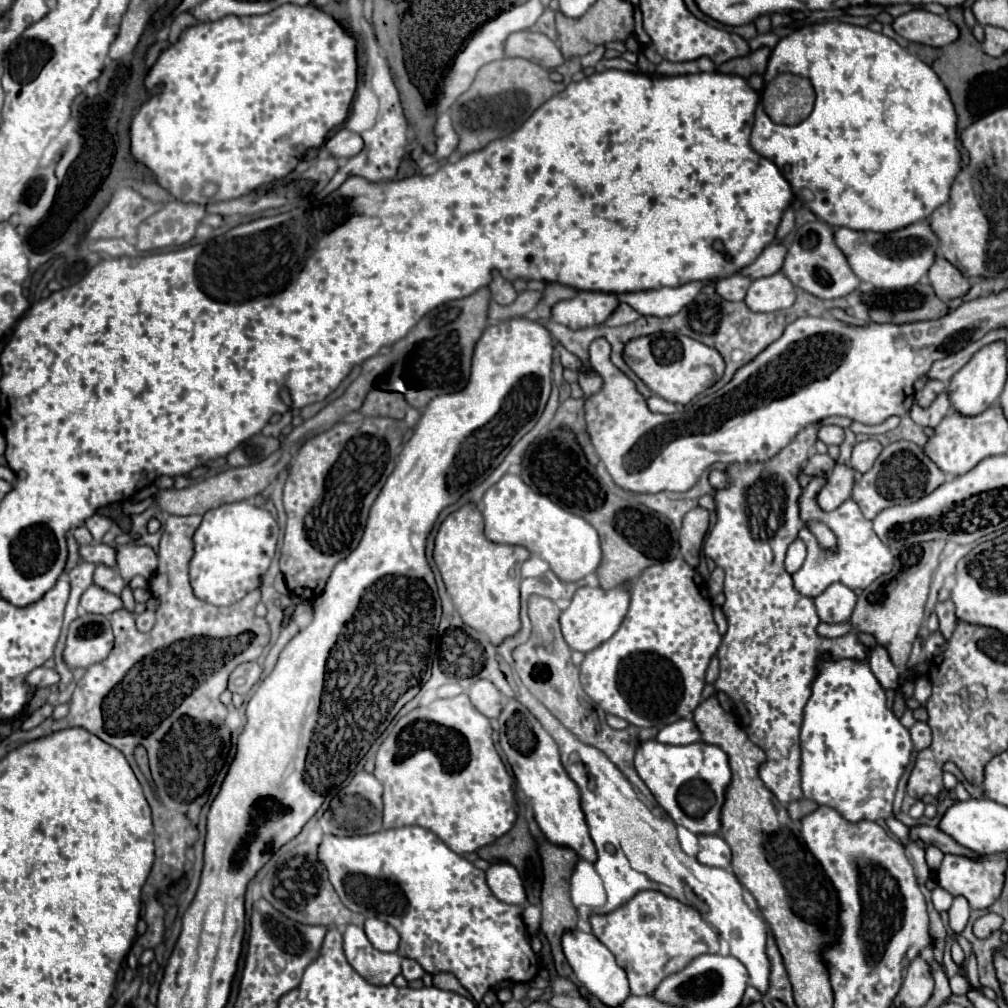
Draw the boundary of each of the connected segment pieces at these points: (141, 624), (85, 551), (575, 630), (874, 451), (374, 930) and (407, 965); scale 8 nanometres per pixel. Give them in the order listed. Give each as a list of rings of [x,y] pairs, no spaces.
[[[150,610],[136,616],[136,628],[140,632],[148,632],[154,626],[154,622],[156,622],[156,618],[154,618],[154,612],[150,612]]]
[[[88,544],[80,546],[80,556],[86,562],[92,564],[104,564],[104,566],[116,566],[116,550],[108,544]]]
[[[582,586],[576,590],[570,606],[560,614],[560,626],[566,644],[572,650],[578,652],[590,652],[602,642],[606,642],[622,624],[626,610],[630,604],[630,590],[626,586],[620,586],[616,590],[600,590],[600,588],[590,588]]]
[[[864,440],[864,442],[858,442],[852,450],[852,462],[850,466],[856,470],[856,472],[866,472],[870,470],[870,466],[874,464],[874,460],[880,456],[882,452],[882,444],[878,440]]]
[[[368,918],[364,924],[364,932],[376,950],[380,950],[380,952],[396,952],[398,950],[398,942],[400,942],[398,932],[392,926],[384,924],[382,920]]]
[[[408,958],[402,960],[402,976],[404,976],[408,982],[422,978],[422,974],[424,974],[424,970],[422,970],[422,966],[418,966],[418,962],[408,960]]]

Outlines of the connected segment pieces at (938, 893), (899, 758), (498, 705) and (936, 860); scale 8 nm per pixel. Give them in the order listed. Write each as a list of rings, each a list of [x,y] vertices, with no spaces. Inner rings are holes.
[[[940,886],[932,890],[932,902],[934,902],[934,908],[936,908],[938,912],[948,910],[950,904],[953,903],[953,899],[953,896]]]
[[[822,656],[820,658],[818,678],[812,684],[812,696],[810,696],[810,700],[808,700],[806,708],[804,708],[804,724],[802,724],[800,740],[802,740],[802,764],[800,764],[802,792],[804,792],[806,798],[810,798],[812,802],[816,802],[820,806],[836,808],[850,822],[858,822],[862,818],[866,818],[866,820],[880,820],[880,818],[890,818],[892,816],[892,800],[894,800],[894,794],[896,794],[896,786],[898,786],[898,780],[904,774],[904,768],[910,762],[910,754],[914,750],[914,744],[912,744],[910,732],[900,724],[900,720],[892,714],[892,710],[888,710],[884,688],[878,684],[874,674],[870,672],[868,662],[854,662],[854,660],[838,660],[838,662],[834,662],[834,660],[830,660],[830,656]]]
[[[478,680],[470,688],[470,702],[478,712],[482,712],[488,718],[498,718],[504,706],[502,692],[488,680]]]
[[[926,846],[926,864],[932,872],[936,872],[942,864],[942,858],[944,858],[944,852],[938,850],[936,846]]]

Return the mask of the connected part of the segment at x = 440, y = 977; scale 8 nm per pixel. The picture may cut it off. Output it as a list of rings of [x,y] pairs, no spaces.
[[[448,972],[436,974],[436,976],[434,976],[434,986],[440,988],[440,990],[450,990],[450,992],[456,992],[456,994],[460,994],[460,996],[470,998],[468,990],[454,978],[454,974],[448,974]]]

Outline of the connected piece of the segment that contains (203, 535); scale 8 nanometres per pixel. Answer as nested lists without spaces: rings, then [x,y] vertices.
[[[248,500],[222,504],[214,510],[208,510],[202,518],[202,524],[194,532],[194,556],[190,558],[190,586],[194,594],[214,606],[230,606],[238,600],[242,600],[248,592],[256,590],[262,582],[262,576],[266,574],[278,542],[278,522],[272,518],[272,514],[266,508],[254,506]]]

